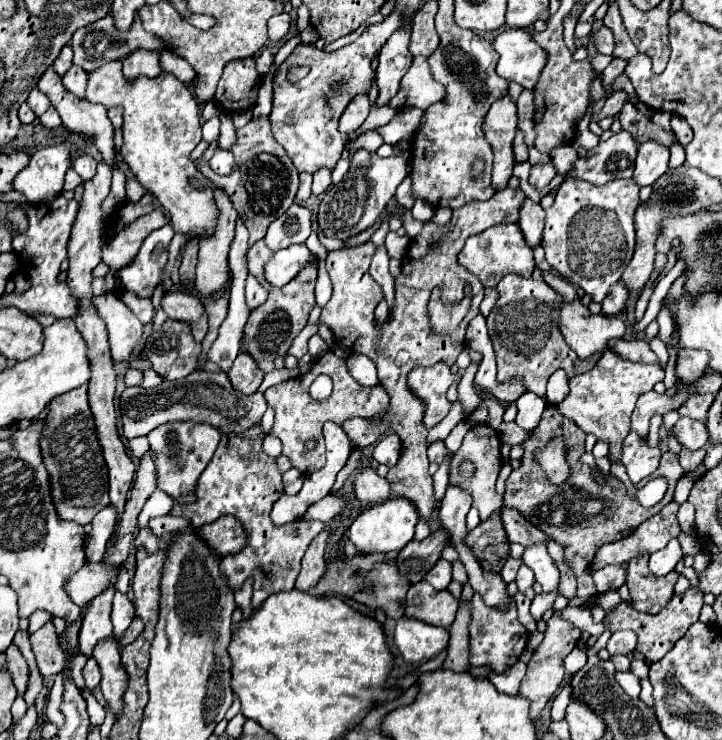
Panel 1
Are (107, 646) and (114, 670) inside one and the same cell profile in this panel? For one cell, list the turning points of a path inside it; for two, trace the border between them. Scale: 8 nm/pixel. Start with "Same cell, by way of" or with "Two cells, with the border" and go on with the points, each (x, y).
Same cell, by way of (106, 660)

